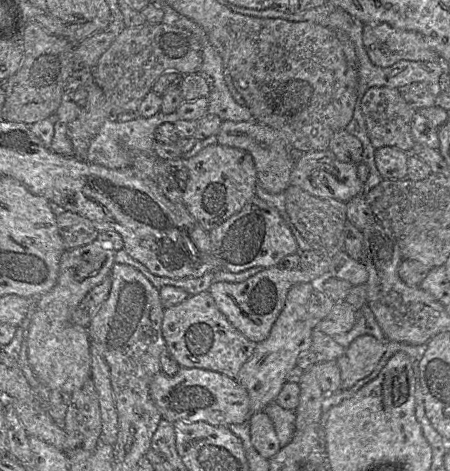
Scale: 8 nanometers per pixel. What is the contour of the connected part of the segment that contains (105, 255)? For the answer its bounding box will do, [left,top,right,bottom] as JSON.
[28,240,115,394]

